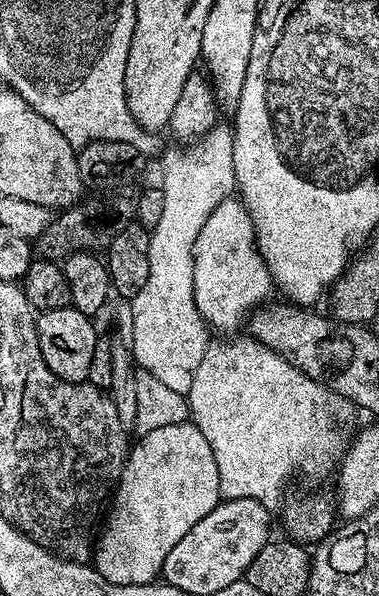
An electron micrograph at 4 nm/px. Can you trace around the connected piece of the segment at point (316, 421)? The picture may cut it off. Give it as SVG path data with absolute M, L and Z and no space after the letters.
M255 338L235 339L208 344L205 356L193 375L192 386L185 394L189 417L201 435L205 435L209 447L213 447L213 459L217 459L220 498L229 501L257 499L262 505L274 507L284 500L283 488L291 477L291 469L319 473L331 464L332 468L340 460L345 449L343 424L351 417L353 403L326 384L306 376Z

